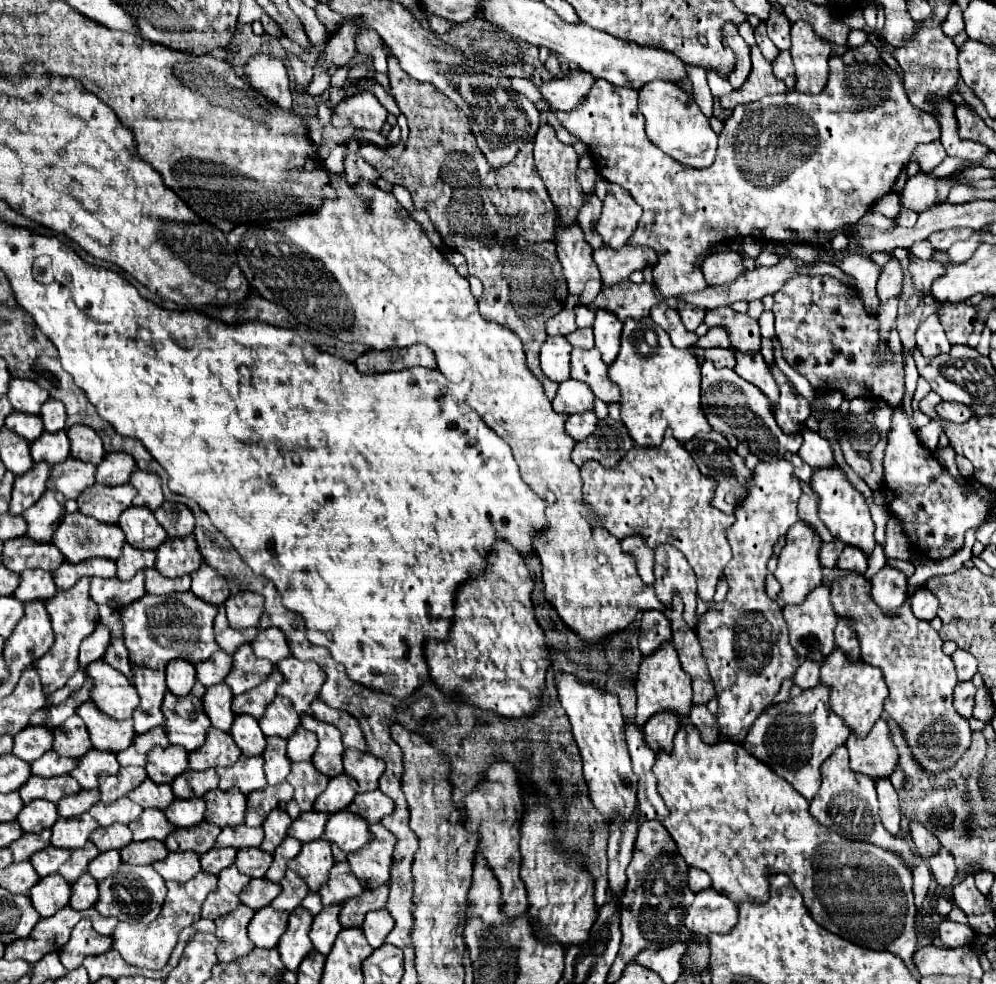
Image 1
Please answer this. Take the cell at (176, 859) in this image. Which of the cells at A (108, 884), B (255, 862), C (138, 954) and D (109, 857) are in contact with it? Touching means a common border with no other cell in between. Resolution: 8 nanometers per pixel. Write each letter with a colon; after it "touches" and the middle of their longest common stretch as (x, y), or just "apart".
A: touches (158, 873)
B: apart
C: touches (184, 881)
D: apart

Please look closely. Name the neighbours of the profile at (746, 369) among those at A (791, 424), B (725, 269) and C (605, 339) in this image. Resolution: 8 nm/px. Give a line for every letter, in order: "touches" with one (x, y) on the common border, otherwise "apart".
A: touches (777, 385)
B: apart
C: apart

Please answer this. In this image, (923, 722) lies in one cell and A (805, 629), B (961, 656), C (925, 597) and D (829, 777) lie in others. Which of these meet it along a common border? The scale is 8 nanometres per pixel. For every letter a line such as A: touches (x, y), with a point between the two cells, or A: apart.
A: touches (830, 604)
B: touches (954, 668)
C: touches (913, 614)
D: apart

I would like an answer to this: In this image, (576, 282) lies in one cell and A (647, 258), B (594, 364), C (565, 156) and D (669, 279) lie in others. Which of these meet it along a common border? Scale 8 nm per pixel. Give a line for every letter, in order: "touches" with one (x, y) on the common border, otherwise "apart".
A: touches (597, 267)
B: apart
C: touches (565, 224)
D: apart

